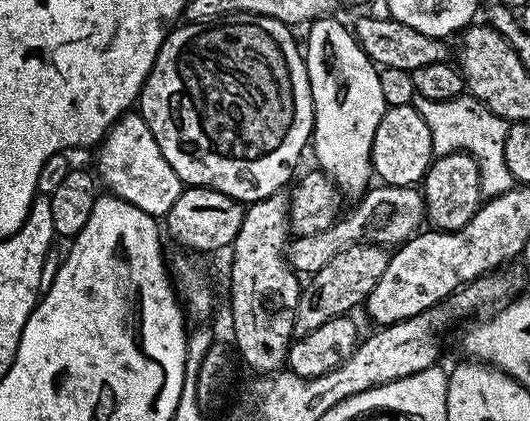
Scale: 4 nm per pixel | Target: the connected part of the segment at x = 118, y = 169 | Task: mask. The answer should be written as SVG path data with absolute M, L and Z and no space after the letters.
M127 112L111 126L102 139L98 150L97 177L101 185L106 186L111 195L122 202L140 208L140 212L148 212L155 220L165 216L172 204L181 196L184 183L176 172L172 172L172 164L164 160L164 152L160 152L160 144L156 144L156 136L142 119L141 113Z

